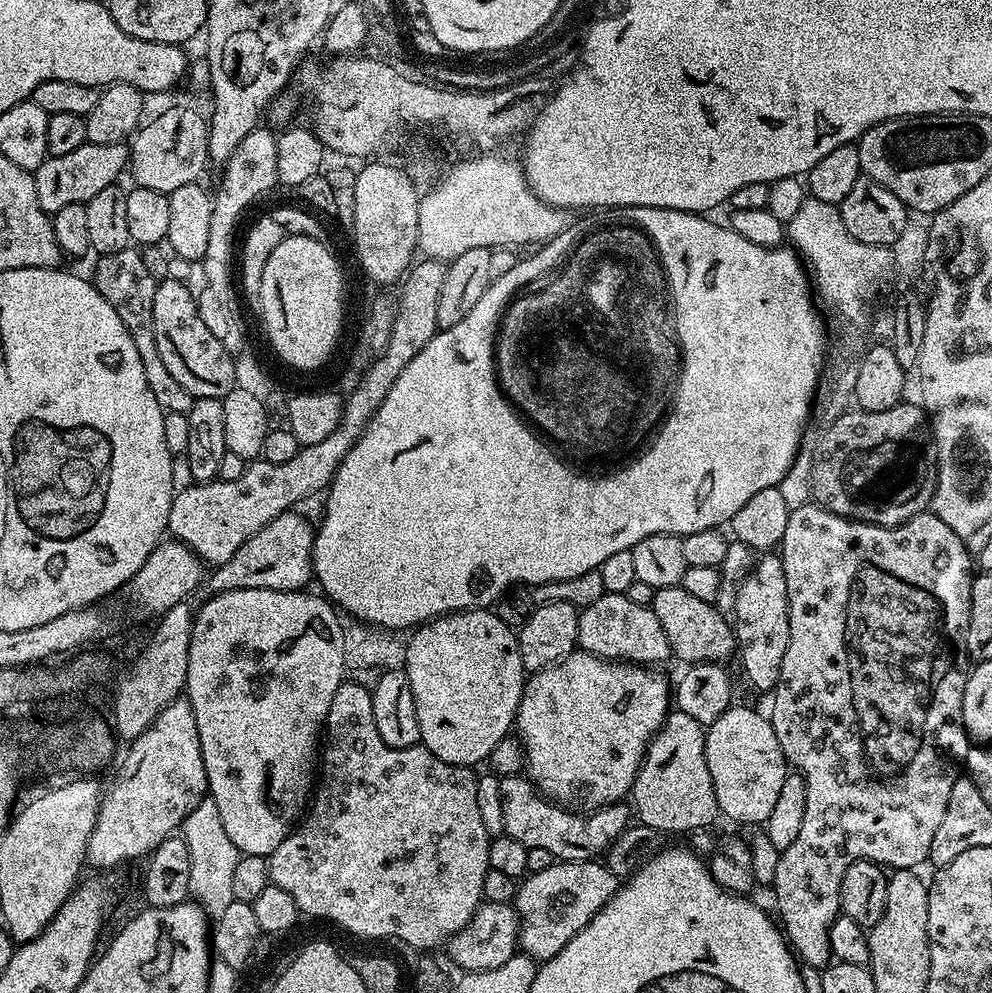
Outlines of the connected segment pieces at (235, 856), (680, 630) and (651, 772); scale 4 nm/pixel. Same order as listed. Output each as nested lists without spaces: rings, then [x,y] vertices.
[[[211,798],[200,801],[195,812],[186,814],[183,824],[178,829],[184,837],[186,850],[190,850],[190,896],[199,904],[209,917],[215,918],[230,906],[232,887],[234,886],[234,866],[238,866],[241,852],[230,842],[230,834],[226,834],[226,826],[222,826],[222,818],[218,818],[218,806],[214,806]]]
[[[679,586],[675,588],[658,588],[652,599],[651,608],[666,630],[666,638],[672,647],[675,659],[688,660],[689,665],[715,664],[727,661],[727,656],[737,651],[736,637],[729,617],[719,612],[719,607],[710,602],[702,602]]]
[[[672,710],[664,720],[664,725],[654,734],[654,738],[648,744],[638,774],[634,778],[630,793],[631,807],[635,815],[636,812],[640,815],[639,823],[643,827],[653,828],[661,834],[667,834],[667,832],[695,834],[701,830],[711,829],[711,824],[718,820],[720,807],[714,798],[714,782],[710,782],[710,766],[706,766],[705,731],[705,725],[694,722],[690,714]]]

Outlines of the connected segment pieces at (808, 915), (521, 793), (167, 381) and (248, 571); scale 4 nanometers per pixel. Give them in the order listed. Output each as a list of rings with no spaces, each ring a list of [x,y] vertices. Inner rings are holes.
[[[815,502],[801,504],[789,511],[786,534],[780,543],[778,555],[786,574],[786,594],[788,595],[788,613],[790,614],[790,646],[786,646],[786,658],[782,658],[782,670],[778,674],[778,682],[770,696],[770,699],[772,699],[770,719],[774,726],[774,734],[778,738],[778,746],[782,746],[782,754],[787,758],[789,765],[803,775],[806,782],[806,814],[802,818],[802,830],[798,830],[798,838],[794,838],[794,842],[790,842],[790,846],[786,846],[786,850],[779,853],[778,859],[780,861],[776,864],[776,873],[772,876],[772,884],[776,887],[776,908],[780,911],[778,920],[782,925],[782,931],[789,945],[803,965],[823,970],[828,967],[833,959],[833,954],[830,950],[830,926],[836,921],[836,917],[841,915],[839,890],[842,886],[843,874],[847,868],[856,860],[870,860],[881,866],[887,866],[892,870],[899,870],[901,868],[919,869],[921,867],[919,864],[925,863],[928,860],[928,847],[938,830],[938,825],[942,823],[942,818],[946,814],[946,801],[950,799],[950,789],[954,787],[954,782],[957,778],[962,775],[962,765],[964,759],[968,756],[968,749],[970,747],[968,732],[962,722],[962,694],[964,693],[964,687],[968,681],[968,673],[970,671],[966,634],[970,630],[970,606],[972,605],[972,582],[974,576],[973,573],[970,574],[968,571],[971,568],[973,570],[974,560],[967,550],[965,537],[954,534],[954,530],[950,530],[950,526],[946,526],[946,522],[942,522],[942,518],[938,518],[935,512],[931,510],[925,510],[919,512],[917,516],[911,516],[905,524],[896,524],[893,528],[884,528],[880,524],[865,524],[863,520],[847,520],[844,516],[834,514]]]
[[[521,774],[518,776],[502,776],[500,777],[500,793],[502,794],[502,826],[504,827],[504,835],[510,838],[518,838],[518,842],[522,842],[528,848],[537,848],[538,850],[550,850],[550,854],[557,861],[563,862],[565,860],[594,860],[603,857],[608,851],[608,847],[614,843],[614,841],[621,836],[622,833],[630,827],[630,820],[628,820],[628,812],[630,816],[630,808],[627,803],[621,802],[618,804],[608,804],[605,808],[597,808],[596,811],[587,814],[581,814],[571,811],[567,808],[561,808],[560,805],[552,803],[546,797],[540,795],[536,790],[535,784],[533,784],[527,777],[527,775]]]
[[[129,246],[114,254],[106,254],[97,259],[96,269],[90,273],[98,294],[114,306],[114,314],[122,318],[122,326],[130,334],[134,346],[138,346],[138,358],[142,358],[142,370],[146,374],[146,382],[154,398],[158,398],[158,406],[165,412],[188,412],[192,409],[193,397],[178,382],[174,382],[174,374],[166,370],[162,362],[162,354],[158,354],[158,346],[154,342],[154,290],[157,280],[150,270],[146,270],[146,262],[142,262],[140,252]]]
[[[294,510],[283,512],[248,538],[231,558],[217,565],[201,581],[199,595],[211,598],[232,589],[272,589],[279,592],[307,589],[314,576],[312,571],[314,524],[313,521],[311,524],[306,517],[297,514],[298,512]]]

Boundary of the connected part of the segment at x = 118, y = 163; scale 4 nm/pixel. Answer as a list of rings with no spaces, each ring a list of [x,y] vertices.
[[[90,144],[78,146],[71,154],[49,156],[34,173],[38,190],[38,206],[49,214],[62,210],[62,206],[87,204],[94,194],[117,183],[126,172],[126,148],[124,144]]]

